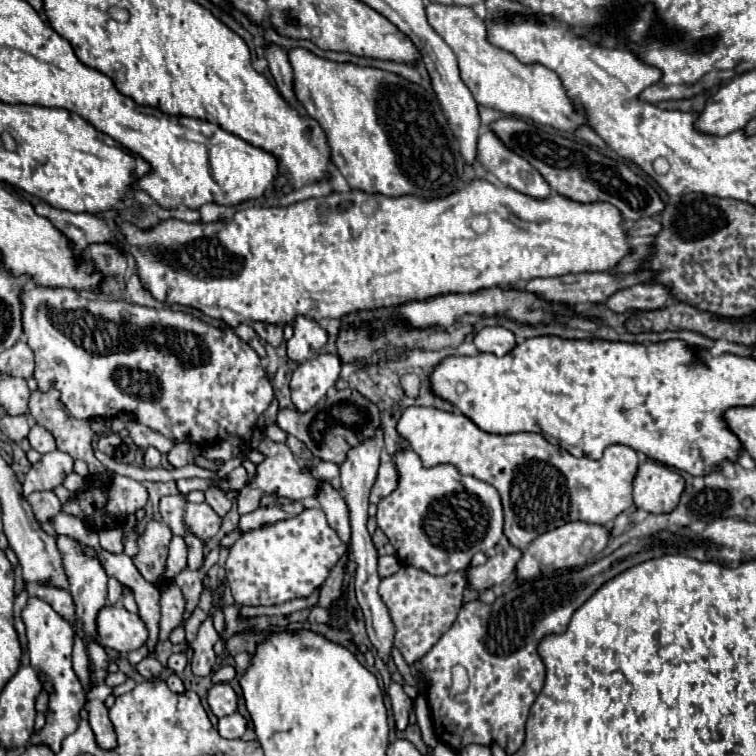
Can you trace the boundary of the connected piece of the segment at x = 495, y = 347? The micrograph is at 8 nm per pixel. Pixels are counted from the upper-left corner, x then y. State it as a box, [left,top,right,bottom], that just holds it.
[473,327,515,355]

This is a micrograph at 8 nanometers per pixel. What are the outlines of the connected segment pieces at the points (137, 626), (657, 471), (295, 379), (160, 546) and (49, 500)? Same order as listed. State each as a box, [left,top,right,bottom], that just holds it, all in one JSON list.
[[97,605,147,653],[633,459,685,513],[291,351,343,413],[133,521,171,583],[27,491,61,523]]

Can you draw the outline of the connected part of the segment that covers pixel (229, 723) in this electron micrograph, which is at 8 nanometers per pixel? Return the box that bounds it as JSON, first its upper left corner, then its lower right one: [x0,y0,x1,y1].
[217,713,247,739]

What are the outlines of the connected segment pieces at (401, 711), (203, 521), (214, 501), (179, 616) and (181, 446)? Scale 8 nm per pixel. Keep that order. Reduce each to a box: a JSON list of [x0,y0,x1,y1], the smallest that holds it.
[[389,681,413,729],[185,503,223,541],[205,485,231,517],[161,581,185,641],[167,443,201,467]]

